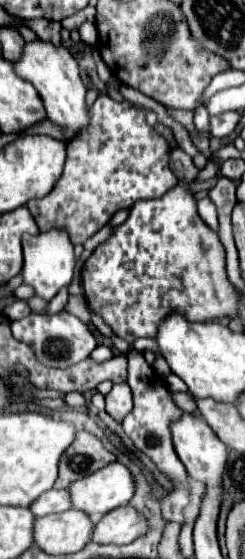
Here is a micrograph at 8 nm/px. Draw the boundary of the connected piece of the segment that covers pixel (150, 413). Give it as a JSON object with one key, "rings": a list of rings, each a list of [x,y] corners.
{"rings":[[[134,348],[128,352],[128,386],[132,388],[132,394],[134,394],[134,410],[122,420],[122,428],[124,428],[126,436],[134,442],[134,446],[142,454],[146,454],[164,476],[170,478],[172,490],[158,502],[162,508],[162,516],[166,520],[176,520],[182,524],[182,520],[184,520],[182,512],[190,504],[190,486],[188,486],[186,468],[182,466],[182,462],[178,460],[178,456],[174,452],[172,434],[170,434],[170,424],[182,416],[182,410],[174,404],[172,392],[166,386],[164,378],[144,360],[142,352],[138,352]]]}

